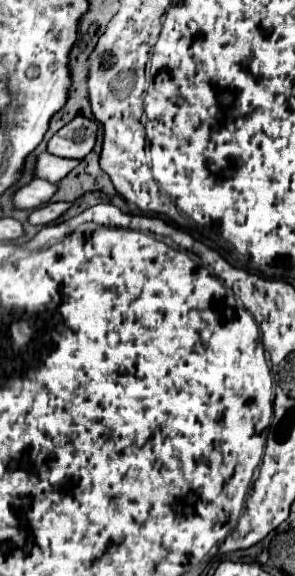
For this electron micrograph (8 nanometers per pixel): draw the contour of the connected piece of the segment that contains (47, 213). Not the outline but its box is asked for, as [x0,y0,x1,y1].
[28,203,72,225]

